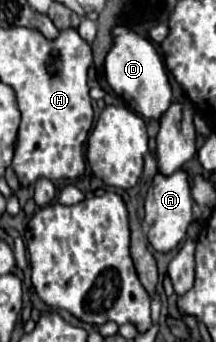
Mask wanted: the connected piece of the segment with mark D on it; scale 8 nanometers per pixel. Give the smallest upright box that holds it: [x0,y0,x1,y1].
[105,27,171,119]

